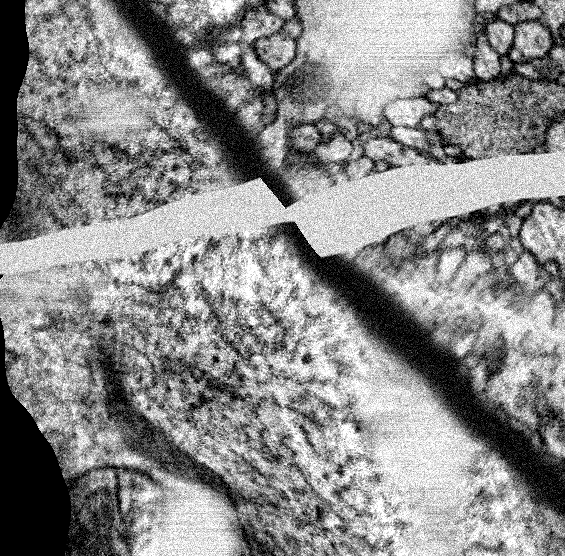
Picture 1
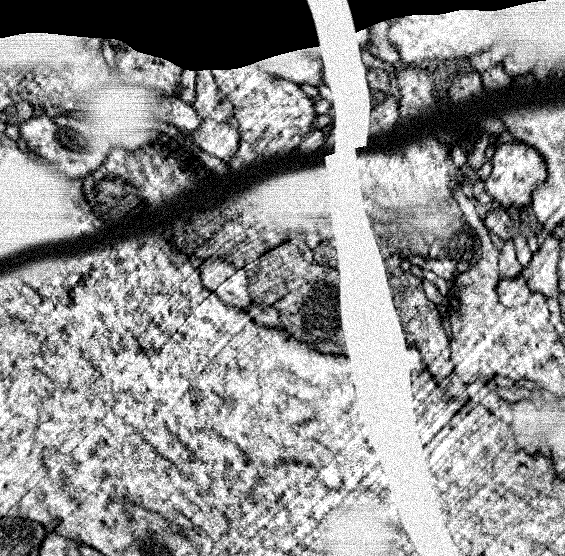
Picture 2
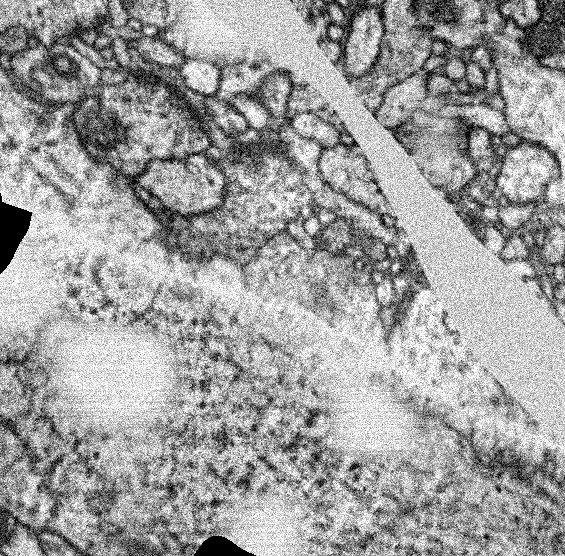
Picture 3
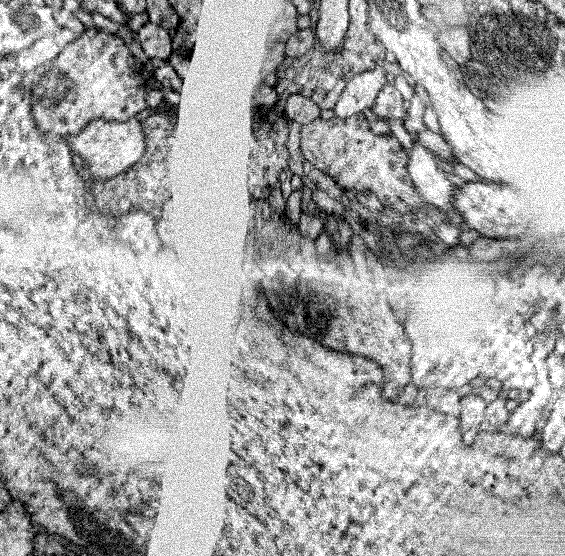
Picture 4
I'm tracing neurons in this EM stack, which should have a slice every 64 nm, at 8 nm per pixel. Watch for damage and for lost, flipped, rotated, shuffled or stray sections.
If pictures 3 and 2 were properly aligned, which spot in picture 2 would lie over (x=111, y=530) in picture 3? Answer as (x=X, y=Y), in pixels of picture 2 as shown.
(x=135, y=538)

